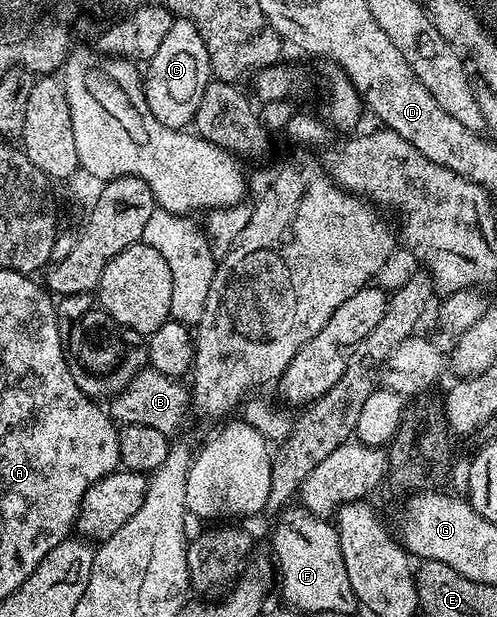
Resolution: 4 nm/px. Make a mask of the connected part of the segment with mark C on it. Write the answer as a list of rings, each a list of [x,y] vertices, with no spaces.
[[[177,17],[158,52],[147,59],[146,66],[148,74],[146,70],[143,75],[144,95],[150,112],[154,112],[156,119],[171,130],[191,127],[196,121],[198,104],[202,104],[202,96],[214,78],[206,44],[196,25],[189,18]]]

